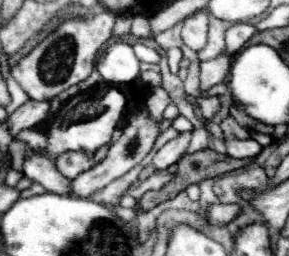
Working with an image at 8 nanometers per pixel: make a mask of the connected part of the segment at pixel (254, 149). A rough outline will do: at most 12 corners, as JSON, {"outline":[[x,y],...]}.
{"outline":[[226,138],[232,158],[254,158],[262,146],[254,138]]}

